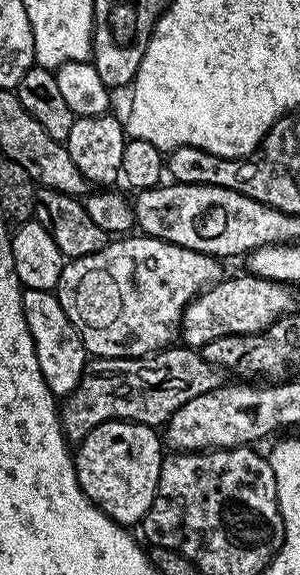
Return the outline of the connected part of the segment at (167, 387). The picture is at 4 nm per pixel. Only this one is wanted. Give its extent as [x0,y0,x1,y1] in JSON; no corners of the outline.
[59,346,222,442]

